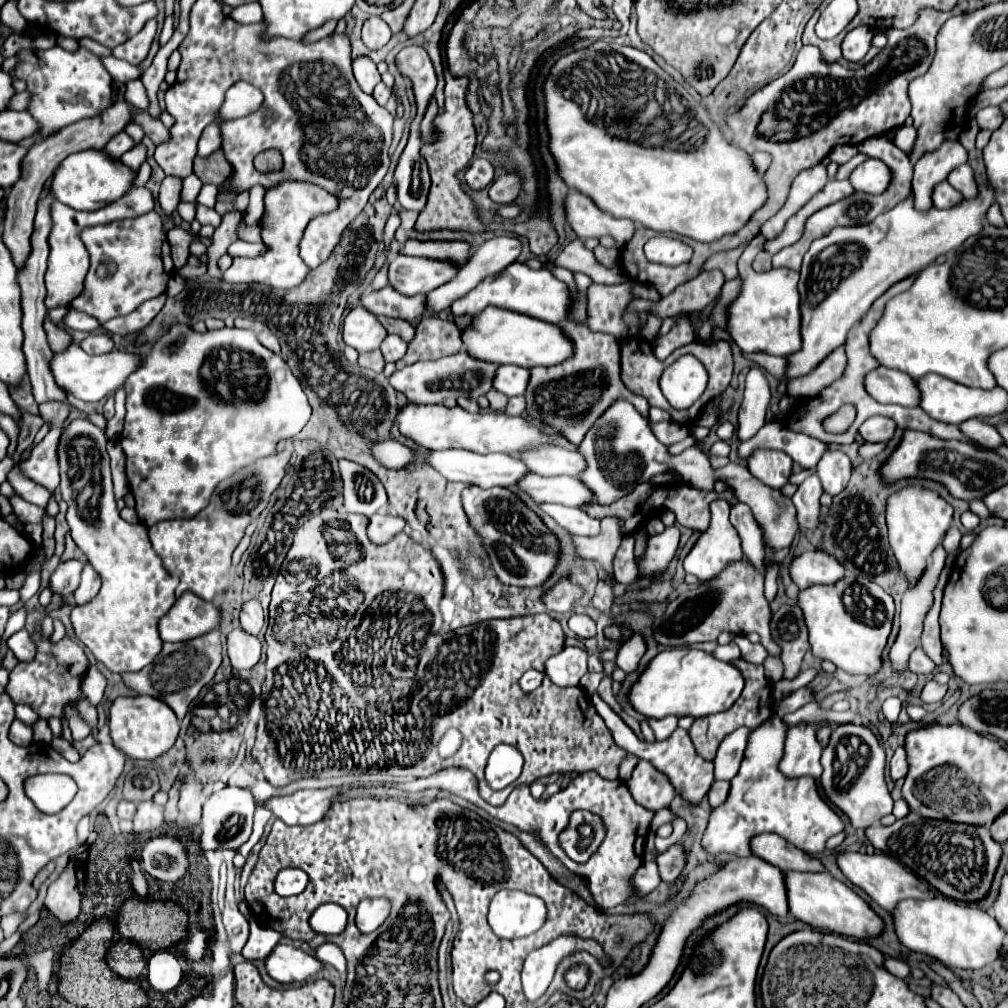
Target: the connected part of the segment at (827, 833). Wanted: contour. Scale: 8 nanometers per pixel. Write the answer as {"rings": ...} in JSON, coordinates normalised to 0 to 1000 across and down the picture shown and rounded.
{"rings":[[[767,710],[765,714],[761,714],[757,720],[753,720],[751,724],[747,724],[743,728],[743,736],[741,736],[733,766],[725,774],[723,792],[717,800],[706,802],[701,825],[699,825],[695,835],[698,843],[703,843],[703,845],[727,845],[729,849],[745,849],[743,835],[745,835],[747,829],[751,829],[755,825],[771,825],[775,831],[779,831],[781,835],[785,835],[787,839],[795,841],[801,847],[814,847],[818,843],[818,835],[824,829],[836,825],[838,815],[822,800],[822,796],[816,794],[816,790],[813,788],[809,772],[797,770],[797,772],[783,774],[771,764],[771,758],[773,758],[775,746],[777,746],[777,738],[779,738],[779,726],[781,726],[781,720],[775,716],[775,712]]]}

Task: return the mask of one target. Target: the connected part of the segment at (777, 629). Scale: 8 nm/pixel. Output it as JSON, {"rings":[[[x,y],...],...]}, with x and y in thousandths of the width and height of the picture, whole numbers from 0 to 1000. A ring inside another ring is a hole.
{"rings":[[[775,601],[765,611],[765,633],[775,643],[775,657],[779,659],[777,675],[787,675],[795,665],[799,647],[803,645],[801,621],[793,601]]]}

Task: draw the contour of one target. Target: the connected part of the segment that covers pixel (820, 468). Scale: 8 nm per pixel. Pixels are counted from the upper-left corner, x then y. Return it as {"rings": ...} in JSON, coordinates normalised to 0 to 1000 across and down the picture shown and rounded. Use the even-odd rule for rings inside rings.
{"rings":[[[820,446],[820,450],[816,450],[816,454],[813,456],[809,468],[813,470],[814,474],[814,480],[816,480],[816,486],[822,488],[824,492],[832,490],[832,486],[836,486],[844,474],[844,458],[840,454],[838,448],[834,446]]]}

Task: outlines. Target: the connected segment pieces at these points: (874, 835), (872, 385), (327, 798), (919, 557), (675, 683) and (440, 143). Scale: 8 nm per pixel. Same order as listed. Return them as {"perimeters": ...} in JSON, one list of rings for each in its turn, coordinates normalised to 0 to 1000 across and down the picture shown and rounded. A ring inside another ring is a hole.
{"perimeters":[[[[908,806],[884,819],[862,819],[860,833],[874,845],[892,853],[904,865],[920,873],[930,885],[951,895],[973,895],[983,881],[995,841],[983,831],[981,821],[945,817],[939,813],[922,813]]],[[[872,363],[860,369],[860,375],[856,375],[856,381],[860,391],[874,401],[912,403],[912,387],[906,375],[892,367]]],[[[320,782],[320,784],[295,784],[287,790],[273,790],[269,794],[263,796],[265,802],[269,802],[269,806],[279,812],[283,817],[311,817],[316,815],[328,796],[330,790],[334,790],[338,786],[338,782]]],[[[900,482],[880,496],[882,542],[888,550],[892,567],[900,575],[900,581],[906,581],[914,573],[914,569],[920,565],[924,548],[934,540],[936,532],[939,530],[943,522],[943,514],[945,514],[943,500],[939,500],[930,488],[920,484]]],[[[662,643],[654,647],[634,669],[622,692],[626,702],[640,712],[658,712],[664,708],[672,712],[693,712],[725,702],[735,685],[737,671],[727,659],[715,657],[707,649],[689,643]]],[[[441,71],[441,105],[439,105],[439,113],[432,115],[430,123],[436,131],[434,139],[428,143],[420,143],[418,153],[426,165],[426,173],[428,173],[428,190],[426,190],[426,198],[424,204],[420,206],[420,210],[416,212],[414,218],[414,228],[428,228],[428,226],[447,226],[447,228],[465,228],[465,230],[475,230],[477,226],[469,220],[473,220],[471,212],[469,212],[469,202],[467,196],[457,188],[455,179],[453,179],[453,171],[465,165],[465,159],[469,155],[471,149],[471,127],[469,127],[469,119],[467,119],[467,109],[461,103],[461,89],[463,89],[463,77],[451,77],[445,71]]]]}

